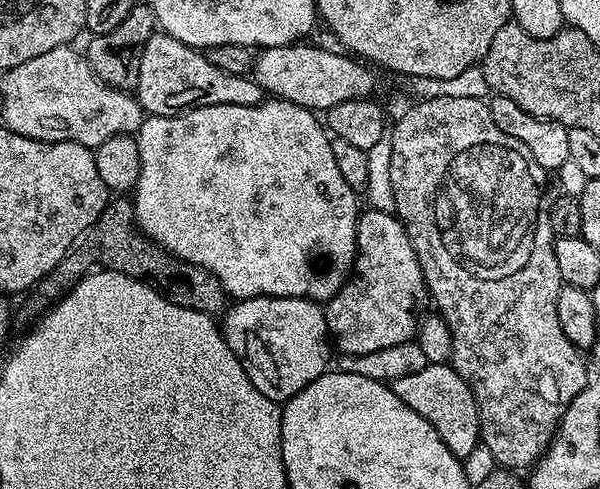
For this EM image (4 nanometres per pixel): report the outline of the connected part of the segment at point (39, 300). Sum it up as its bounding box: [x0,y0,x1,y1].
[17,198,228,320]

